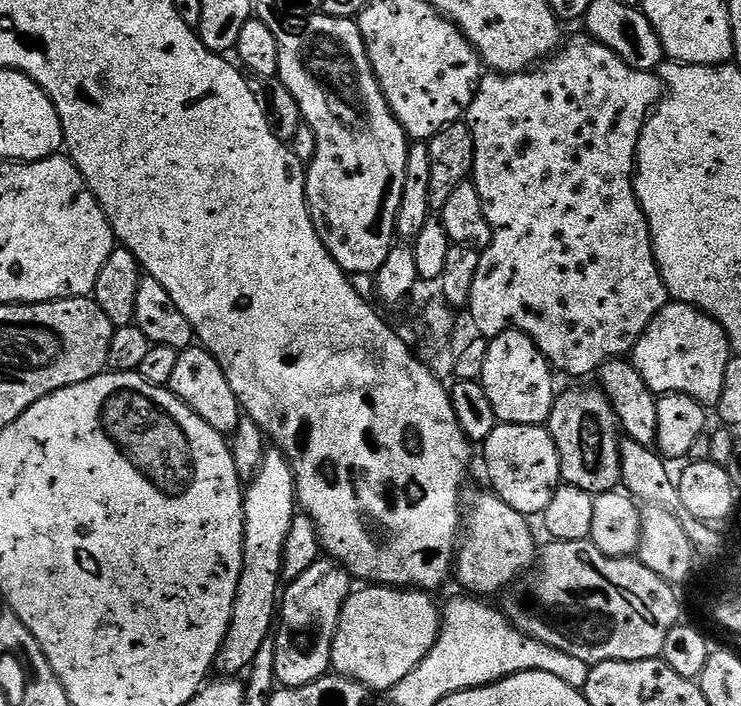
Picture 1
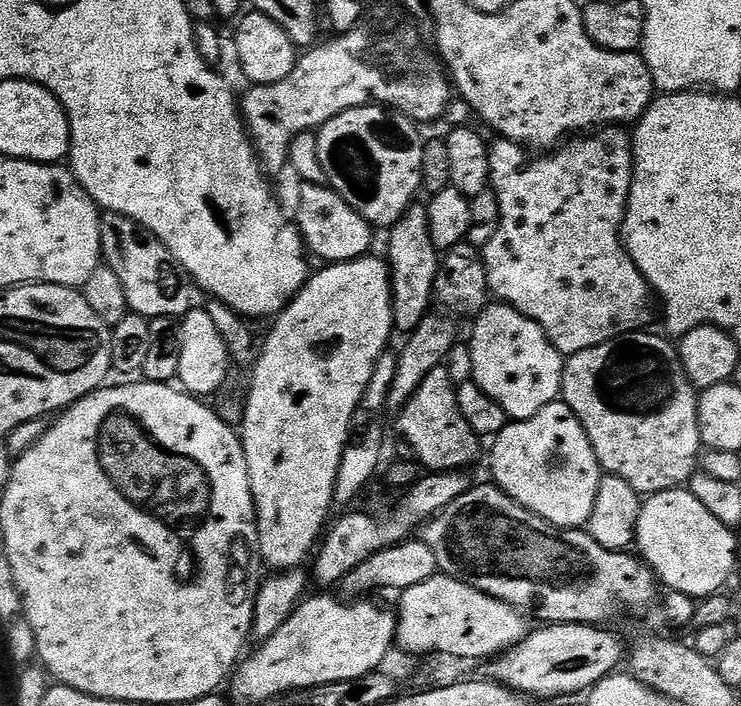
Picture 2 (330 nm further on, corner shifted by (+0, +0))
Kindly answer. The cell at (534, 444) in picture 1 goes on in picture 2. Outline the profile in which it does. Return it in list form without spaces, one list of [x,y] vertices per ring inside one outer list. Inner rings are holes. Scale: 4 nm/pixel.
[[[557,402],[538,410],[534,418],[511,421],[494,437],[491,444],[495,483],[511,500],[518,501],[526,510],[555,528],[580,530],[587,525],[594,511],[594,498],[598,498],[602,469],[594,454],[594,446],[590,446],[590,438],[586,438],[586,430],[582,430],[582,422],[578,422],[574,410],[570,410],[568,404]]]

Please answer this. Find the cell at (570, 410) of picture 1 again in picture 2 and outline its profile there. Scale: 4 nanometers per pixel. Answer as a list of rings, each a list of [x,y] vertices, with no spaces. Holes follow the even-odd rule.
[[[652,330],[627,332],[610,342],[602,342],[602,346],[567,357],[560,387],[563,403],[568,404],[578,422],[582,422],[582,430],[586,430],[590,446],[594,446],[601,469],[609,476],[630,482],[630,486],[644,498],[671,488],[685,487],[698,471],[702,455],[698,389],[688,380],[680,361],[679,347],[671,339],[660,336],[655,336]]]

